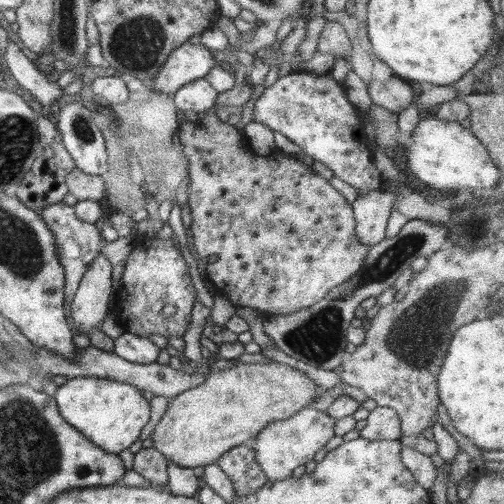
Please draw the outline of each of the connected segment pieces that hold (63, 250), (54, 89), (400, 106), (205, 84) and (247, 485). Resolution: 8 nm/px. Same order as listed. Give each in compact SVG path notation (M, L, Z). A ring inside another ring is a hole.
M63 202L48 205L45 209L37 210L37 213L43 218L43 221L48 225L51 232L53 232L55 238L56 252L60 264L63 266L66 279L64 287L64 314L66 315L70 330L73 334L76 334L75 330L77 330L77 324L71 317L71 304L84 273L88 270L90 263L98 256L98 253L103 248L104 239L101 229L100 226L96 224L90 224L78 218L74 207L69 204L64 204Z
M9 39L9 48L3 56L13 80L26 90L43 107L50 106L63 95L63 88L38 70L32 63L32 55Z
M396 76L386 82L372 79L367 87L374 105L381 106L397 115L412 104L416 93L411 83Z
M199 78L181 86L175 92L174 104L181 112L192 110L203 113L215 107L218 93L205 78Z
M248 445L227 450L215 463L228 476L238 497L258 493L267 481L255 450Z

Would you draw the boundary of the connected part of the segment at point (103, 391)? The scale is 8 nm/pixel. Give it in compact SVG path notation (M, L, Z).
M95 377L68 379L53 396L62 418L78 433L110 454L118 455L139 440L150 419L150 404L134 386Z

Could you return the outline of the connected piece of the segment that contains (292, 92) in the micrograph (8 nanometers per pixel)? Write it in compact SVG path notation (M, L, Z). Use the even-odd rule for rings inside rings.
M290 72L280 75L256 100L254 121L284 134L302 148L307 160L330 168L333 176L347 182L359 193L380 190L384 179L373 163L374 156L359 110L348 101L344 85L334 81L330 74Z

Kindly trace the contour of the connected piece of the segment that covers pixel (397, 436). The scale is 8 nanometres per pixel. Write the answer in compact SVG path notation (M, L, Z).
M378 406L369 412L366 419L366 427L359 432L360 437L366 440L392 440L399 441L402 437L400 432L400 420L398 413L392 408Z

